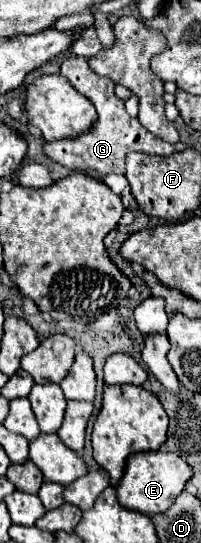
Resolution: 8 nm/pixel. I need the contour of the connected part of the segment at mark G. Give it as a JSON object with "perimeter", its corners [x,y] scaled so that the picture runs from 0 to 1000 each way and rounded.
{"perimeter":[[[408,103],[328,107],[308,114],[299,136],[328,140],[348,147],[348,155],[478,195],[488,225],[468,228],[468,236],[448,243],[378,250],[348,262],[338,258],[229,262],[219,280],[249,295],[269,295],[348,313],[398,313],[398,317],[478,313],[488,320],[527,324],[527,320],[617,320],[617,291],[647,280],[716,280],[716,284],[786,284],[786,287],[846,287],[866,280],[866,269],[846,262],[816,262],[786,250],[756,250],[756,243],[736,243],[687,225],[687,217],[657,217],[627,210],[617,188],[567,177],[557,147],[527,147],[527,144],[468,136],[448,129],[428,107],[408,107]]]}

